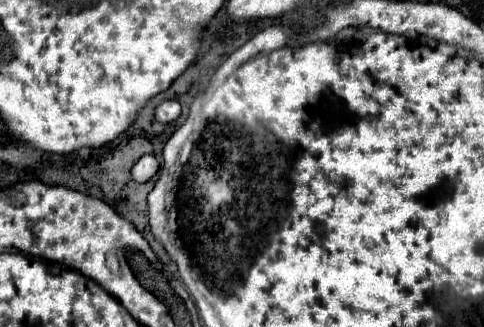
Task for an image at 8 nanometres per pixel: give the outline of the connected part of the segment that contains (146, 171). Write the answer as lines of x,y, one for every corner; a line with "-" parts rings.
148,154
148,156
142,156
142,158
134,164
134,168
132,168
132,178
142,184
142,182
148,182
156,172
158,172
158,160

